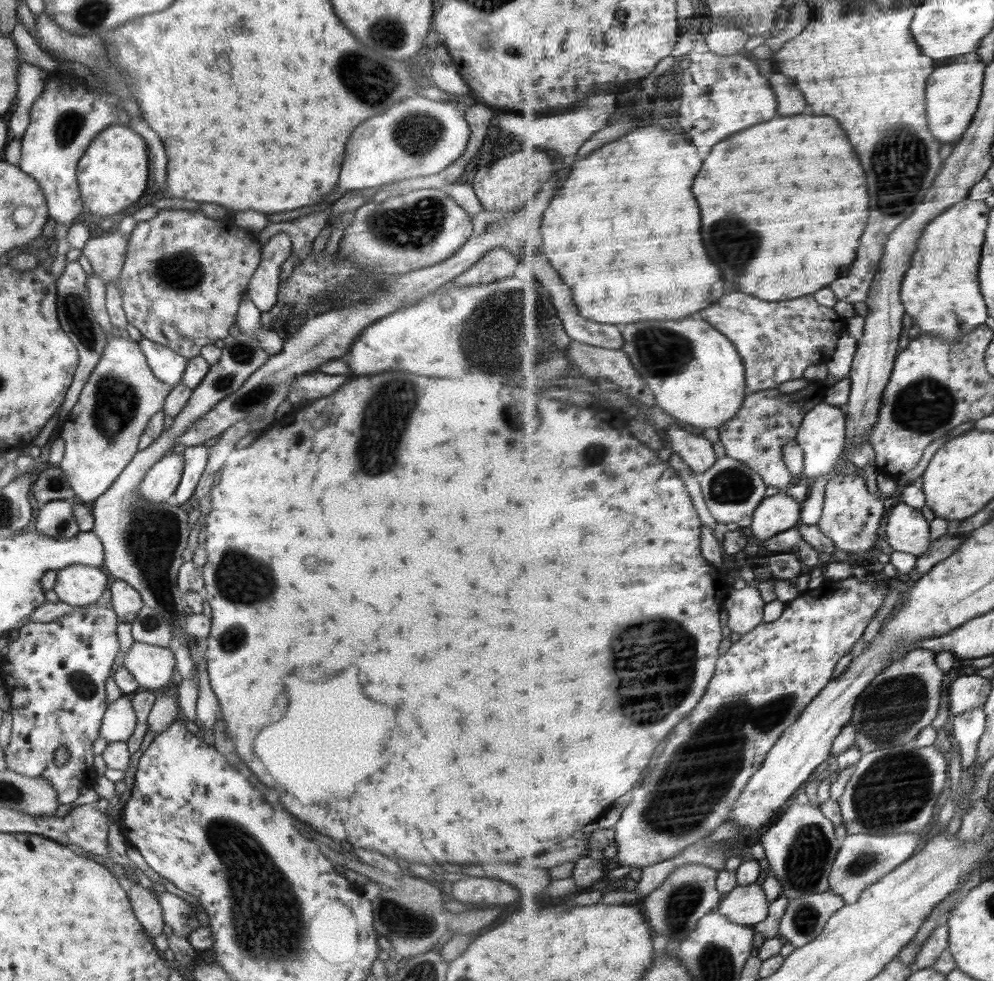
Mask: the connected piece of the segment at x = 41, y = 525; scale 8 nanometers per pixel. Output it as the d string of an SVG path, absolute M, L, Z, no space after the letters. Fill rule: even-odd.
M52 500L43 504L36 517L35 532L54 540L72 539L81 530L74 518L71 500Z

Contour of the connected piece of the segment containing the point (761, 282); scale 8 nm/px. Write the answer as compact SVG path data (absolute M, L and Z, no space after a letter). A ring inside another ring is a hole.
M800 114L800 120L774 118L768 124L758 124L730 140L724 140L706 160L706 168L702 170L702 176L698 176L694 190L702 202L704 212L708 214L706 246L714 254L714 260L718 260L722 268L726 268L726 276L730 276L734 284L740 284L744 292L750 292L754 296L758 292L760 298L768 301L794 300L808 294L815 295L814 292L817 293L834 280L842 278L842 272L858 258L860 238L870 220L870 192L866 168L862 166L860 156L856 154L848 138L848 132L834 116ZM768 196L770 202L760 202ZM764 204L768 204L770 208L768 214L764 212ZM762 268L780 268L780 274L772 270L768 274L762 274Z

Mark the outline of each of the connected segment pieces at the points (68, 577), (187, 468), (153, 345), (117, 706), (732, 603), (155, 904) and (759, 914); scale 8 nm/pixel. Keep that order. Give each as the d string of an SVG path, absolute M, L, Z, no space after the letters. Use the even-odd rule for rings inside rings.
M71 564L57 571L53 589L60 601L84 608L101 601L107 582L108 576L100 567Z
M204 444L188 446L184 450L184 470L171 500L174 505L180 506L191 499L194 489L205 471L208 453L208 448Z
M144 337L138 343L149 367L152 369L153 375L158 380L170 387L176 386L181 382L189 359L166 346L162 346L162 344Z
M123 694L116 701L107 704L99 736L104 737L108 742L127 742L127 738L130 738L136 728L135 724L136 713L131 700Z
M754 586L740 590L729 589L726 597L729 628L742 636L767 622L768 603Z
M140 884L132 885L127 892L138 922L143 926L149 938L154 938L167 931L162 916L162 907L152 889Z
M761 882L725 894L718 910L738 924L756 926L769 918L771 902Z

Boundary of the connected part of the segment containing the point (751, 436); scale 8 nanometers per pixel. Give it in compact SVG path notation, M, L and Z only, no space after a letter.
M812 380L807 387L793 393L782 393L779 389L770 389L750 394L742 407L741 414L721 430L723 446L727 456L748 463L757 470L766 484L787 490L795 475L785 461L785 448L789 442L797 440L806 415L828 396L830 384L823 380Z

